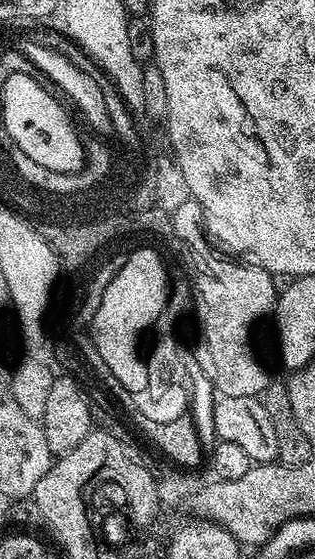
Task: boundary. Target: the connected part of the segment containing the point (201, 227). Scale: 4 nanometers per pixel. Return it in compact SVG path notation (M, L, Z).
M188 198L173 208L170 231L191 251L191 276L196 288L193 312L199 319L199 345L193 348L193 354L201 370L205 370L220 396L258 396L273 376L267 373L251 335L255 332L255 323L275 307L277 293L271 273L259 264L244 262L220 251L205 231L203 207L195 200Z

